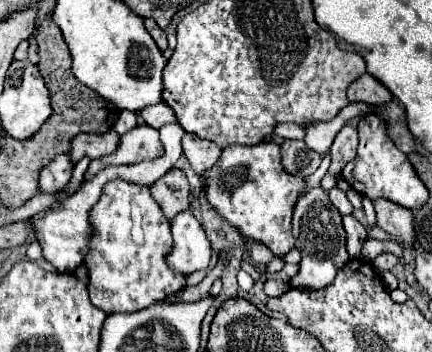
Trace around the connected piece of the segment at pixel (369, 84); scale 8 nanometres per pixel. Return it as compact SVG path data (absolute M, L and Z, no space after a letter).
M364 73L360 75L358 81L354 81L348 87L348 101L364 101L370 105L382 105L390 101L390 91L370 73Z

